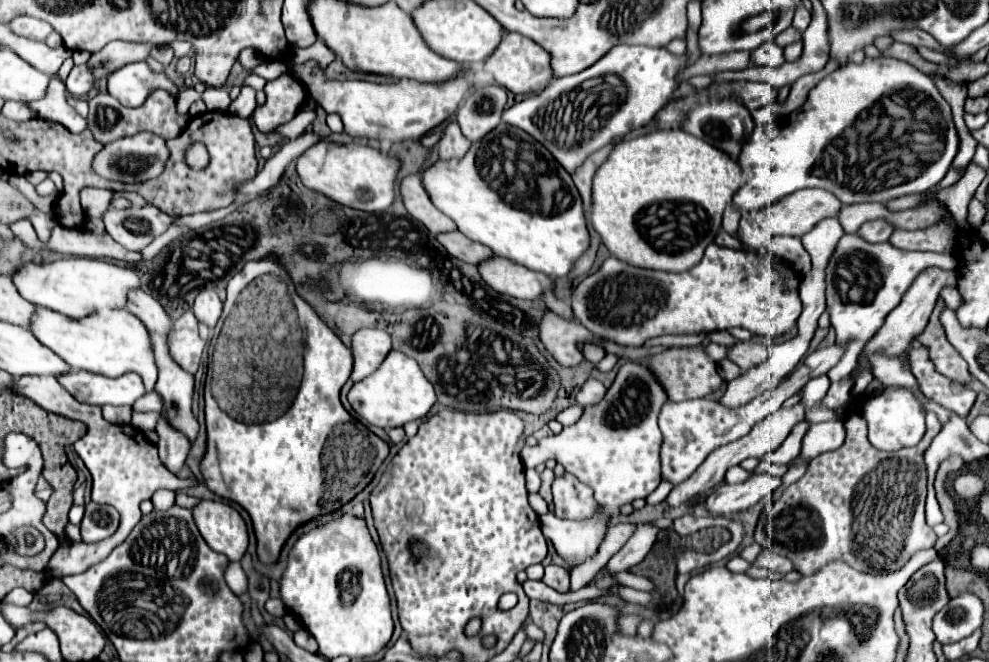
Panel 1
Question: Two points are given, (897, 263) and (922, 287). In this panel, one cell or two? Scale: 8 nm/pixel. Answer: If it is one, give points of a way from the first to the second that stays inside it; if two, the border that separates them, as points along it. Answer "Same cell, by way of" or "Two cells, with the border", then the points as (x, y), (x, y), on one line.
Two cells, with the border (900, 304), (902, 297), (912, 286), (914, 279), (917, 279), (917, 276), (923, 270), (931, 266), (942, 268)

